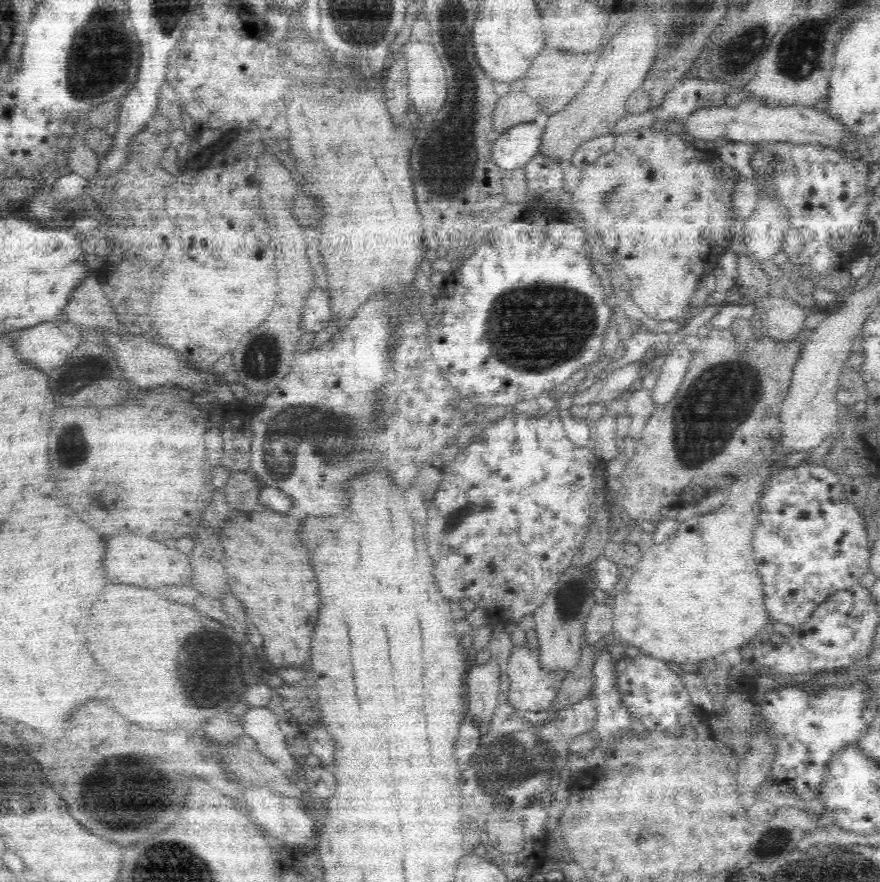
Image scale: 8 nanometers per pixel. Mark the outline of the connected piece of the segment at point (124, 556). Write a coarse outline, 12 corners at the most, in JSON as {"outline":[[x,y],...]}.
{"outline":[[136,534],[108,542],[112,584],[189,584],[190,559]]}

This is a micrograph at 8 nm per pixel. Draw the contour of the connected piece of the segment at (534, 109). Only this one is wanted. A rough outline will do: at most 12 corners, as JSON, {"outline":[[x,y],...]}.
{"outline":[[501,90],[493,109],[493,130],[501,135],[536,121],[540,104],[524,91]]}

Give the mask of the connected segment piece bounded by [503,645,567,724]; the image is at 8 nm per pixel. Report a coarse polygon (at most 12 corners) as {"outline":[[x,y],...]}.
{"outline":[[528,647],[505,663],[503,694],[516,715],[538,724],[552,714],[562,680],[542,671]]}

